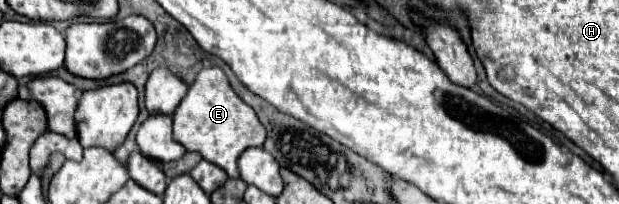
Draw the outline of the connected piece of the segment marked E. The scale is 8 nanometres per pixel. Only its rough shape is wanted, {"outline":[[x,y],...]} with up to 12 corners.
{"outline":[[219,67],[173,113],[173,139],[239,177],[267,133]]}

